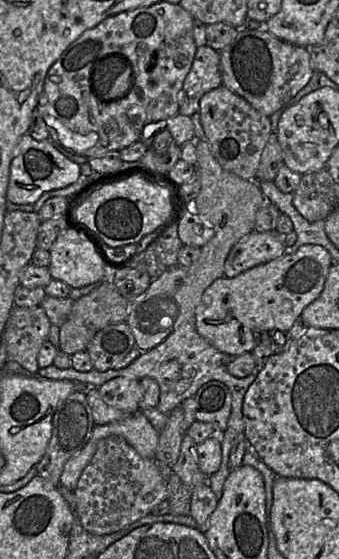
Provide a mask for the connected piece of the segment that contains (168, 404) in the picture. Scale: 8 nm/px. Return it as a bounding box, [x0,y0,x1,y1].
[38,321,259,502]

